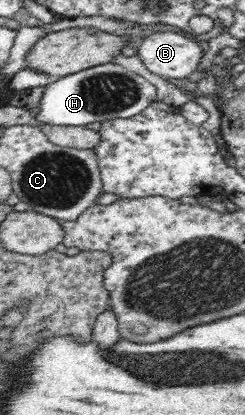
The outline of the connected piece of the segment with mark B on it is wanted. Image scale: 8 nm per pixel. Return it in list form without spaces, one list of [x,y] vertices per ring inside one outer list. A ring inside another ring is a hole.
[[[164,31],[144,36],[138,46],[137,54],[152,74],[167,80],[168,78],[188,78],[198,74],[200,71],[199,60],[204,51],[190,34],[180,35],[172,31]]]

